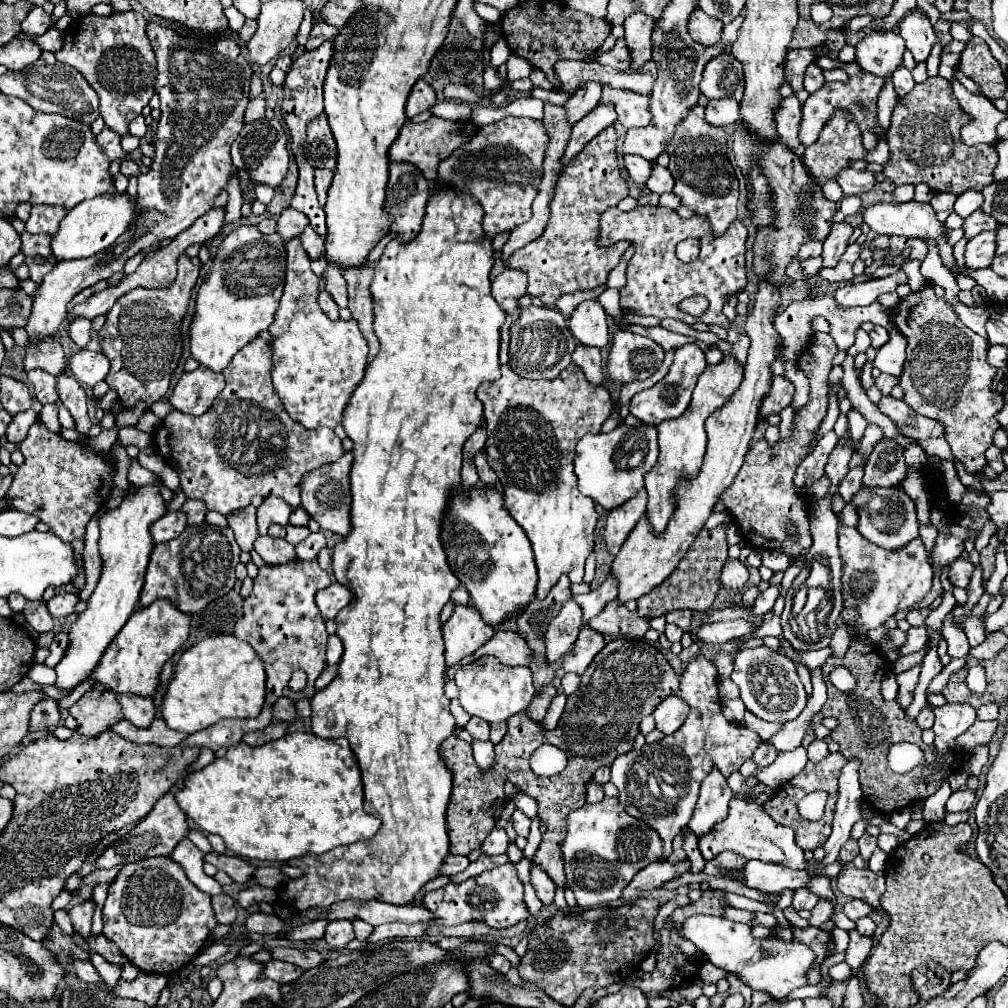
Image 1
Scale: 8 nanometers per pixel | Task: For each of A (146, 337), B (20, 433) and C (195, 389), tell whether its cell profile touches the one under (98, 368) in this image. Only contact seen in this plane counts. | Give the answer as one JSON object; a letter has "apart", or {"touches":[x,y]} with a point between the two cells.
{"A":{"touches":[108,361]},"B":"apart","C":"apart"}

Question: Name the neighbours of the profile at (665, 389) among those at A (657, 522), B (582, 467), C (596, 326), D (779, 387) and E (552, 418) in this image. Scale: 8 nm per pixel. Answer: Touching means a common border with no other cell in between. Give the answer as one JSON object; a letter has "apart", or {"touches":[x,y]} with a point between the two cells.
{"A":{"touches":[690,399]},"B":{"touches":[649,423]},"C":"apart","D":"apart","E":"apart"}

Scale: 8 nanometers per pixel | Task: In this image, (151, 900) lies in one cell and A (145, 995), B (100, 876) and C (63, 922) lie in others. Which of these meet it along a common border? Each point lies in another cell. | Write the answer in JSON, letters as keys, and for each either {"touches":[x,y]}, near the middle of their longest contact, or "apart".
{"A":{"touches":[155,973]},"B":{"touches":[117,875]},"C":"apart"}

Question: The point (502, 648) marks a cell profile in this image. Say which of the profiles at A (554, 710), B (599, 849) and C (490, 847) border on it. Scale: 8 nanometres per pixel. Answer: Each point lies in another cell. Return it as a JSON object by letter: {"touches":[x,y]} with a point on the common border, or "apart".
{"A":"apart","B":"apart","C":"apart"}

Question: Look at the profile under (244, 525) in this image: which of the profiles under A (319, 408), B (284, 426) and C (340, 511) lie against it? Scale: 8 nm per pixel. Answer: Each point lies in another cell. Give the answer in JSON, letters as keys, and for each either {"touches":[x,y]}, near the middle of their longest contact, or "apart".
{"A":"apart","B":{"touches":[238,509]},"C":"apart"}

